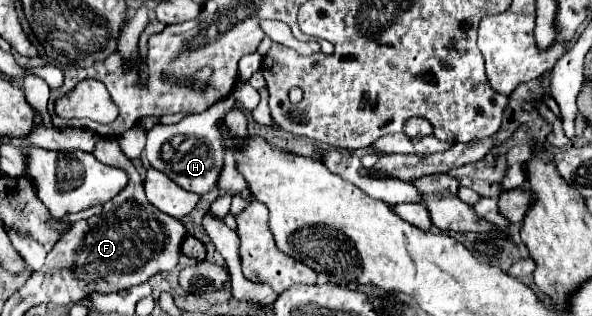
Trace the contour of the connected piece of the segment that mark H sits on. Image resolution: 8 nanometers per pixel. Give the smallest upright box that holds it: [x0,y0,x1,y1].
[144,93,236,195]

